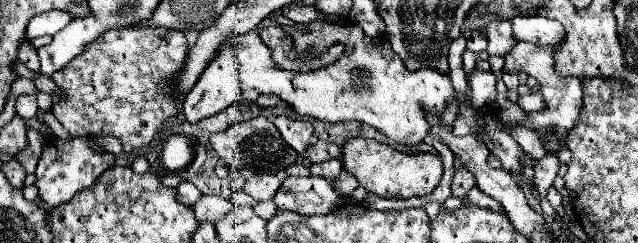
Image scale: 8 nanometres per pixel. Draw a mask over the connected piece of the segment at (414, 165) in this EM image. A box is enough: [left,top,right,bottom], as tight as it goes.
[342,137,442,199]

